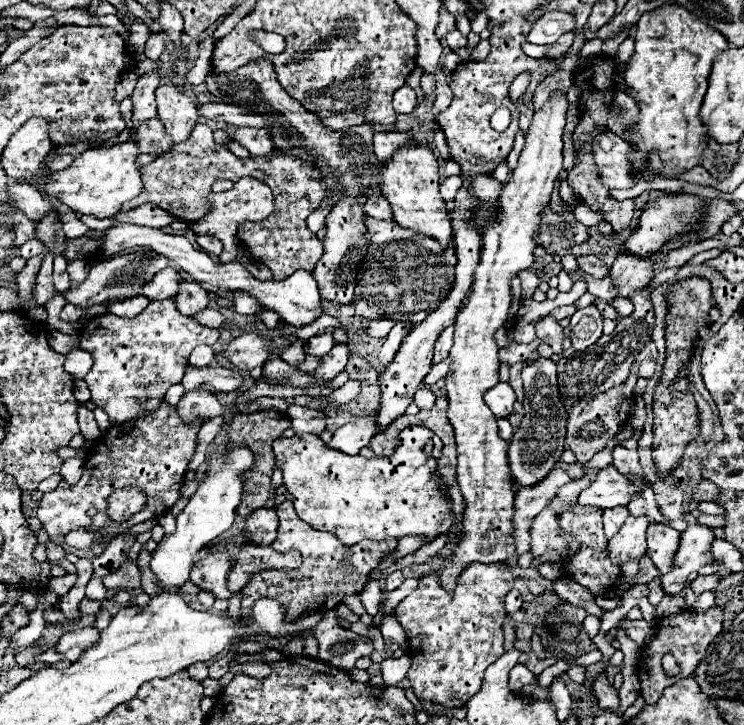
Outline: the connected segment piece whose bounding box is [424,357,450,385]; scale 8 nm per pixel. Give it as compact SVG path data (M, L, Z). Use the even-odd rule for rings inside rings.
M450 357L442 359L440 363L436 363L436 365L430 369L430 373L426 375L424 385L432 385L432 383L436 383L436 381L438 381L442 375L446 375L446 373L448 373L448 365L450 365Z

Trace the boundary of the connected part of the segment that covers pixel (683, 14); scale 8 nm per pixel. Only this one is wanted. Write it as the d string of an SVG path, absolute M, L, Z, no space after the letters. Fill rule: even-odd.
M666 3L640 17L636 25L636 37L634 37L634 55L630 57L624 71L624 79L630 87L630 95L638 101L638 107L640 107L640 119L634 125L636 135L632 143L632 147L636 149L636 155L632 155L632 159L636 159L636 169L640 169L640 163L648 159L650 151L660 153L660 159L666 163L664 175L668 177L678 177L682 171L692 169L694 165L700 165L702 151L706 147L706 141L704 141L706 131L698 117L698 111L706 95L712 63L726 49L728 49L728 41L720 31L708 27L696 15L692 15L690 11L686 11L684 7L676 3Z

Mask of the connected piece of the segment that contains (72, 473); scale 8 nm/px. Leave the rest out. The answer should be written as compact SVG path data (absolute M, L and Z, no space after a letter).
M73 457L66 459L61 467L60 475L69 484L74 486L82 476L85 461Z

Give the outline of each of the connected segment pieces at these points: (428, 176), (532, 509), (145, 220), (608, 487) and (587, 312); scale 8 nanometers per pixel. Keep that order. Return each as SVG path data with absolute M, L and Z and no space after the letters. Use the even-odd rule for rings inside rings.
M414 145L398 149L390 159L390 163L382 169L380 187L384 197L390 201L394 211L394 221L400 227L412 229L414 233L420 235L428 235L436 239L442 247L448 247L448 243L454 239L454 231L448 219L446 203L438 193L438 163L430 147Z
M552 469L540 483L532 487L522 487L514 499L514 521L516 521L516 553L522 555L530 551L528 527L532 517L536 517L560 491L562 485L574 481L564 469Z
M140 205L136 209L130 209L128 213L118 213L118 223L134 223L134 225L146 225L146 227L166 227L172 223L172 215L156 205Z
M614 467L602 469L594 483L590 483L578 497L580 505L592 505L600 509L616 507L616 505L628 505L630 497L636 493L636 487Z
M596 305L578 309L570 317L570 341L574 351L586 351L602 335L602 313Z

